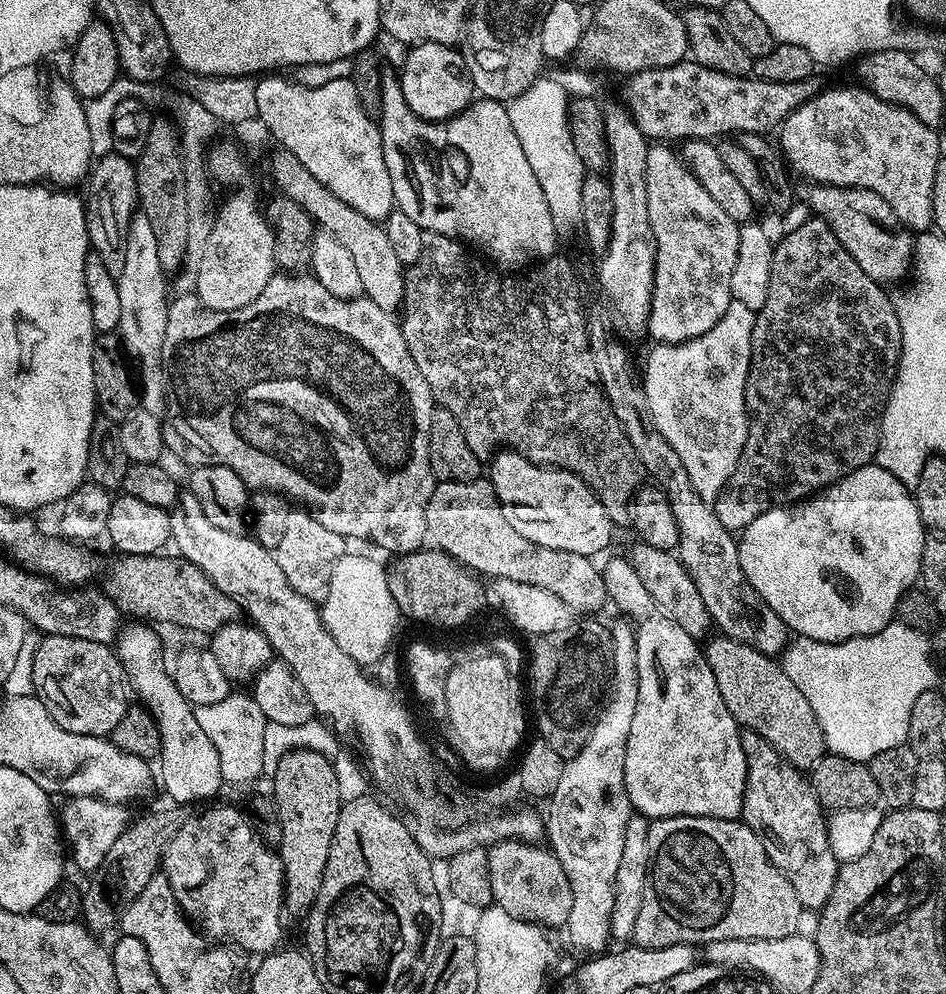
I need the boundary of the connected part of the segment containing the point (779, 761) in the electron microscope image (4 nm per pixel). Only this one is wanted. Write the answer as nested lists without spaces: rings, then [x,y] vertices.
[[[741,731],[746,754],[746,790],[742,819],[764,843],[773,866],[794,886],[801,909],[819,910],[834,888],[838,861],[830,850],[825,809],[814,794],[809,777],[782,759],[762,734]]]

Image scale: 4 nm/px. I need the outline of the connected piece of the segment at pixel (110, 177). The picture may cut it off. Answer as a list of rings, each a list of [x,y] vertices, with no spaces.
[[[111,151],[91,165],[86,177],[87,184],[88,196],[84,200],[84,213],[88,242],[91,251],[102,258],[106,270],[110,270],[112,276],[118,277],[126,262],[126,234],[130,218],[138,211],[135,163],[129,157],[119,156],[117,152]]]

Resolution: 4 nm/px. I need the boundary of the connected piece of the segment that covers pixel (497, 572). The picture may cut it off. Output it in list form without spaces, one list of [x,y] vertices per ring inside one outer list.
[[[491,479],[439,481],[426,506],[426,526],[435,547],[481,577],[501,576],[510,578],[510,582],[542,586],[542,590],[550,590],[550,594],[562,598],[576,614],[596,614],[592,612],[598,611],[608,600],[604,573],[597,565],[596,568],[592,565],[595,563],[589,557],[538,546],[530,542],[530,538],[522,538],[522,534],[506,522]]]

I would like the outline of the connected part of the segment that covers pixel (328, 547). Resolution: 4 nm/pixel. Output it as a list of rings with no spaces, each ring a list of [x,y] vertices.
[[[308,510],[289,511],[286,518],[286,531],[274,550],[278,566],[282,566],[282,574],[286,574],[286,582],[294,586],[298,594],[302,594],[313,602],[322,602],[330,590],[330,578],[334,574],[334,566],[346,554],[345,537],[334,534],[334,530],[326,530],[322,522]]]

